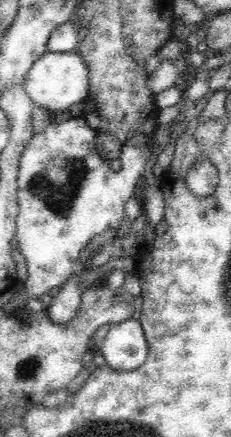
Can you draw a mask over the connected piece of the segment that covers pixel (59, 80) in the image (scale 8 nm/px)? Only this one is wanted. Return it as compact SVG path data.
M46 52L36 59L23 80L26 93L36 106L45 108L51 115L84 101L89 90L89 70L80 54L74 52Z

